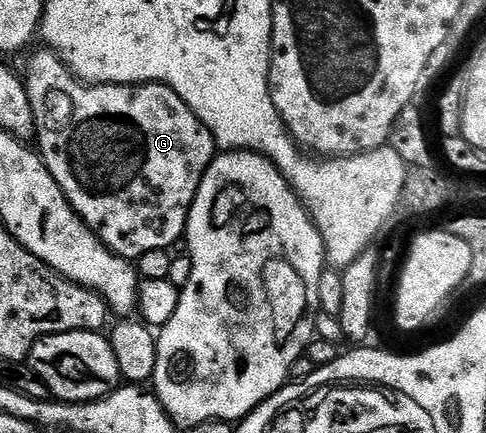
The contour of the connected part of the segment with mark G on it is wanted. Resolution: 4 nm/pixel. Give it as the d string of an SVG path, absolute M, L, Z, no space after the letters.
M42 50L31 60L31 69L25 72L25 83L29 102L33 106L33 114L30 119L35 122L35 135L37 137L37 151L43 158L43 165L53 174L57 186L65 194L65 198L73 206L73 210L86 224L91 227L93 234L101 243L115 253L122 256L124 260L137 262L141 254L149 254L149 250L170 249L171 244L175 244L184 239L187 231L187 219L189 210L197 198L197 190L201 186L201 178L205 178L207 168L217 155L217 145L213 134L181 102L181 98L172 88L166 88L163 84L85 84L63 65L59 55L50 50Z

